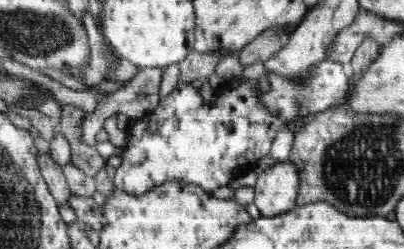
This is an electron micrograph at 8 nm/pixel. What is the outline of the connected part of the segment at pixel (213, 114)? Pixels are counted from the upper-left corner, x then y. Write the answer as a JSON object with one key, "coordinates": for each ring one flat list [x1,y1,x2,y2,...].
{"coordinates":[[235,79,228,80,218,90,215,104,211,105,203,100,200,89,196,89,190,83,179,83,168,96,160,99,153,112,131,120,131,129,126,130,127,147,122,146,123,163,113,179,115,186,127,193,141,195,161,185,163,181,181,180,211,194,252,169,261,158,270,154,271,143,283,124,266,109,262,109,262,105,256,101,256,83,254,79,243,79,241,82]]}

